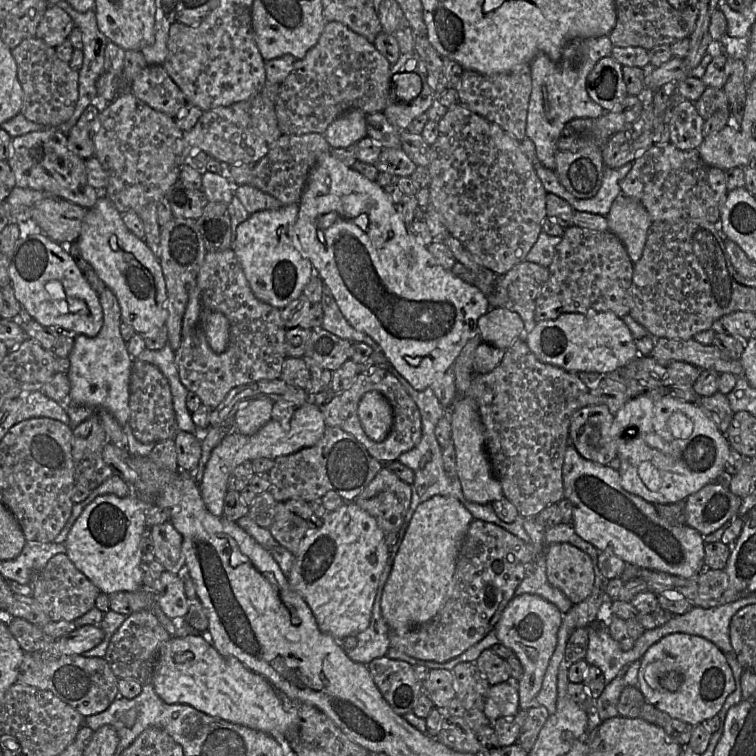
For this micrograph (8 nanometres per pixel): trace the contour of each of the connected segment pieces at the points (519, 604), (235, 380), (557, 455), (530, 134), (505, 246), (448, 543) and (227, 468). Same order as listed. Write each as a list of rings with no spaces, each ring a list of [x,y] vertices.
[[[526,593],[511,599],[494,627],[499,642],[514,652],[523,667],[523,675],[517,682],[519,708],[522,710],[529,710],[535,704],[557,644],[557,633],[563,615],[554,604],[544,598]]]
[[[234,250],[207,251],[196,285],[203,308],[221,312],[228,319],[230,338],[226,350],[217,354],[209,346],[200,326],[192,328],[182,337],[175,351],[175,364],[186,389],[197,394],[202,404],[215,408],[234,387],[280,378],[282,364],[287,357],[281,309],[254,296]]]
[[[522,337],[505,350],[502,361],[494,370],[479,374],[465,395],[459,396],[468,396],[476,401],[484,426],[485,451],[493,474],[501,484],[504,497],[513,503],[519,515],[525,518],[534,518],[547,506],[565,498],[562,467],[569,443],[572,415],[589,405],[605,405],[615,415],[630,399],[625,392],[625,386],[613,379],[603,378],[595,387],[587,387],[578,378],[577,373],[540,361]]]
[[[609,36],[579,38],[566,44],[558,62],[543,53],[537,54],[531,61],[532,88],[526,117],[526,138],[534,143],[537,159],[545,168],[554,171],[557,141],[569,121],[598,118],[607,112],[589,97],[586,81],[596,63],[611,55],[613,47]]]
[[[456,104],[453,109],[447,110],[446,114],[438,122],[438,136],[436,141],[430,146],[430,161],[427,166],[430,175],[428,184],[429,204],[440,216],[441,221],[446,226],[449,234],[461,242],[461,244],[473,255],[475,261],[495,272],[504,275],[516,264],[525,261],[525,258],[536,242],[542,231],[542,222],[546,218],[546,195],[539,177],[537,176],[533,164],[526,157],[520,148],[520,141],[511,134],[505,132],[500,126],[492,123],[461,104]]]
[[[436,495],[418,505],[382,593],[382,616],[390,631],[405,634],[430,620],[444,605],[454,587],[457,557],[473,520],[454,497]]]
[[[307,402],[295,409],[288,431],[279,422],[271,419],[253,435],[243,435],[235,430],[228,432],[212,450],[199,486],[202,500],[208,511],[215,516],[223,516],[224,497],[228,491],[228,479],[238,465],[245,461],[252,462],[260,457],[274,460],[279,456],[289,455],[302,448],[314,446],[322,438],[326,427],[319,406]]]

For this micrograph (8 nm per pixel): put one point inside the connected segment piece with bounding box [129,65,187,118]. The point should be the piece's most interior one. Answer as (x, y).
(153, 85)

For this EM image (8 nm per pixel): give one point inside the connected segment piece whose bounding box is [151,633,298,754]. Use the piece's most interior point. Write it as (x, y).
(189, 670)

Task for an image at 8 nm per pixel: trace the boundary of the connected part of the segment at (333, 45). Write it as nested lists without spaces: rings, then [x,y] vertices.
[[[327,22],[316,45],[303,59],[296,61],[292,72],[280,84],[275,113],[281,133],[283,135],[323,134],[338,116],[348,110],[359,109],[366,114],[383,112],[391,89],[391,66],[392,64],[375,45],[364,36],[352,31],[341,22]]]

